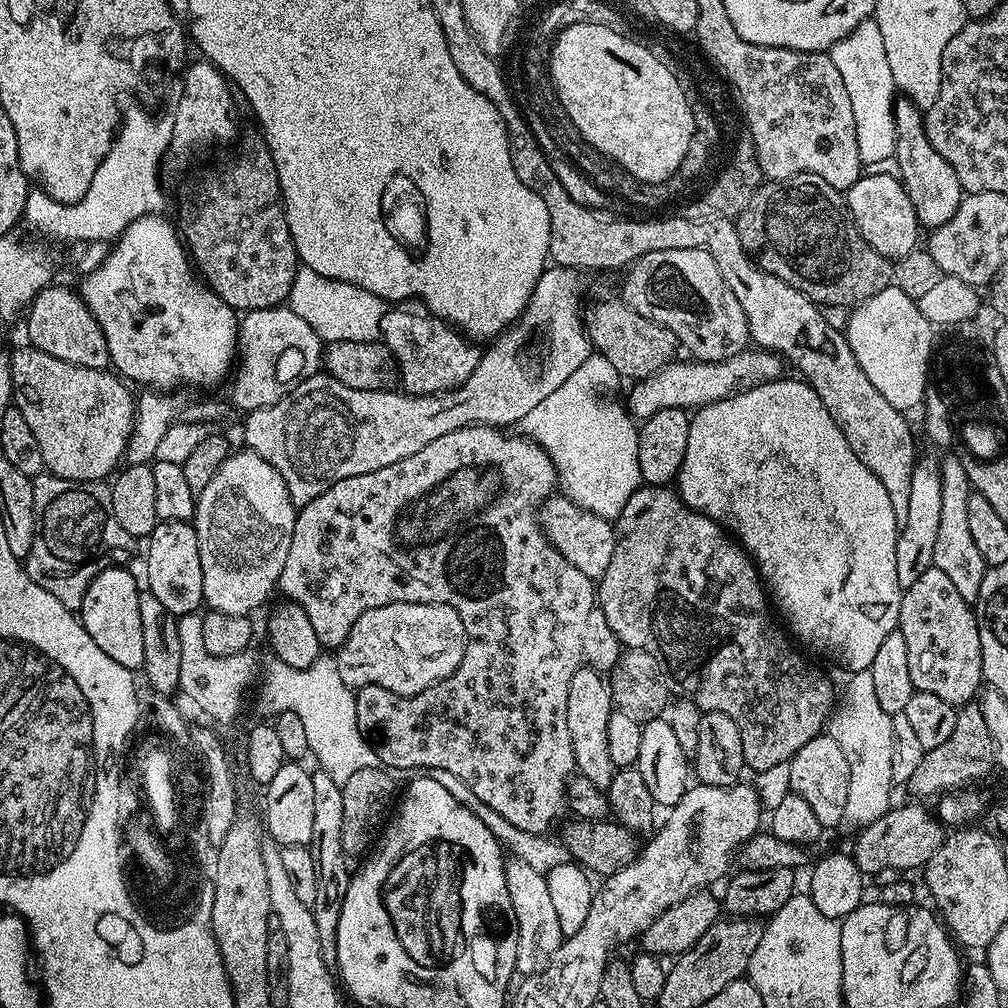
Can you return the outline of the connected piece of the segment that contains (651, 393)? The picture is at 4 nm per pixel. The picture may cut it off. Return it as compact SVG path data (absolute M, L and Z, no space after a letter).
M749 346L743 352L734 354L734 358L726 358L722 362L696 360L691 362L692 364L680 363L667 364L662 371L631 385L632 393L629 394L628 400L626 399L626 408L637 421L642 422L650 418L650 414L658 414L658 410L667 408L703 408L706 404L735 396L741 389L779 380L785 375L784 368L786 369L785 361L781 357L759 346Z

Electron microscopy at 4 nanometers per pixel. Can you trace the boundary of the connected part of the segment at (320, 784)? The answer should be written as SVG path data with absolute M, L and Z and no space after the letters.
M322 770L312 772L314 782L314 834L311 849L314 871L318 878L318 894L314 897L314 926L318 926L318 942L322 944L322 958L329 962L336 959L336 935L338 918L342 914L342 902L350 879L349 861L342 850L342 785L334 782L330 774Z

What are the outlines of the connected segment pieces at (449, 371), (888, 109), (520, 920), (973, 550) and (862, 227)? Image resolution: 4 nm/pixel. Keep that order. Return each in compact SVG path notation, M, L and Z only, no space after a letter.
M404 306L393 308L396 308L393 312L385 311L380 323L382 343L391 350L400 367L402 388L407 395L434 396L437 392L449 392L474 374L482 352L463 332L423 311L407 312Z
M875 19L864 20L846 38L842 38L830 50L834 66L838 66L838 74L842 74L842 83L846 85L846 94L850 94L850 107L854 109L854 126L858 134L858 154L864 166L884 166L896 154L896 131L894 130L894 114L892 106L898 99L898 89L890 74L890 62L886 59L886 42L882 42L882 30L878 30Z
M520 862L505 867L506 882L512 893L512 909L516 919L518 932L518 956L516 958L516 972L521 977L533 976L535 972L544 972L552 960L552 955L558 951L562 943L558 912L550 902L545 873L535 872Z
M948 456L945 460L941 459L939 465L942 478L942 522L938 526L938 539L934 542L932 567L947 574L952 585L958 589L958 594L962 594L968 604L975 605L978 590L982 590L986 565L970 534L970 498L974 494L972 484L968 480L965 461L960 461L956 456Z
M872 170L869 176L868 173L861 175L860 180L846 190L846 199L862 239L870 242L878 254L895 262L917 251L916 235L922 232L922 225L916 220L914 206L910 206L910 198L903 184L893 173L891 176L884 171L888 170Z

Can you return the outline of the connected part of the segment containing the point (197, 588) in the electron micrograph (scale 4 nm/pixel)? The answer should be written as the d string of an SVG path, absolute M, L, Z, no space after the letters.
M161 520L157 523L155 530L148 537L146 537L146 544L148 544L148 584L146 584L147 591L154 594L154 598L158 598L158 602L162 602L162 606L166 606L166 610L170 610L170 614L174 617L185 616L191 612L197 611L204 604L204 591L202 590L202 558L198 554L198 534L195 527L187 520Z

